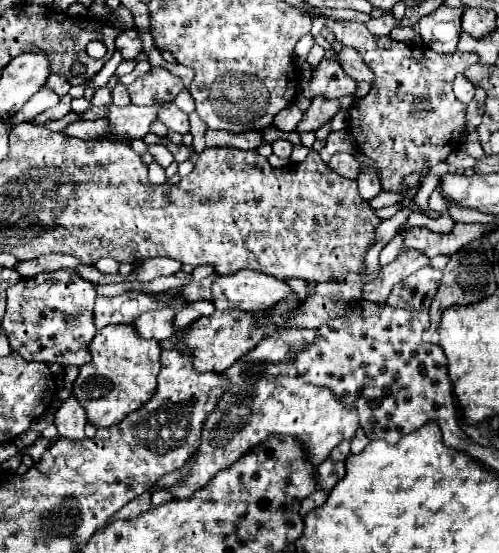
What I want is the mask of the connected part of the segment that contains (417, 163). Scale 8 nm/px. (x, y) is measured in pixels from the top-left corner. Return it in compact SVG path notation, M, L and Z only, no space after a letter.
M326 18L326 26L334 32L338 42L356 48L362 54L368 68L376 74L376 82L368 92L368 96L358 98L350 106L348 128L358 148L364 152L364 156L368 156L374 162L382 190L402 194L418 184L418 176L424 166L434 166L460 148L466 124L466 106L456 100L452 92L452 82L470 64L478 62L478 56L474 52L458 52L458 50L454 54L438 54L424 46L410 46L392 40L390 36L374 36L362 22L340 22L334 18Z

